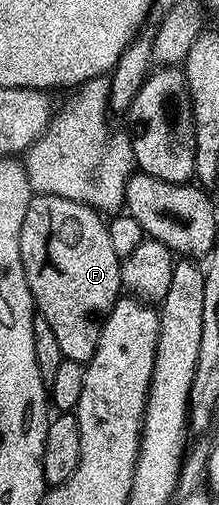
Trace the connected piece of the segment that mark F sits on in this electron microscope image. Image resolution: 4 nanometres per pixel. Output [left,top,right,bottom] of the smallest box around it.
[19,193,123,361]

